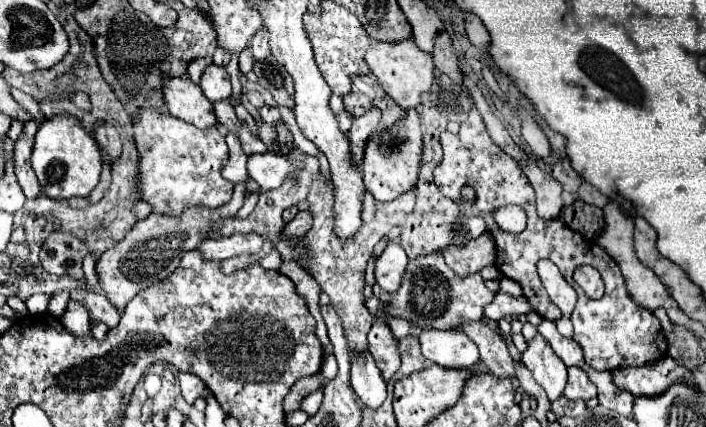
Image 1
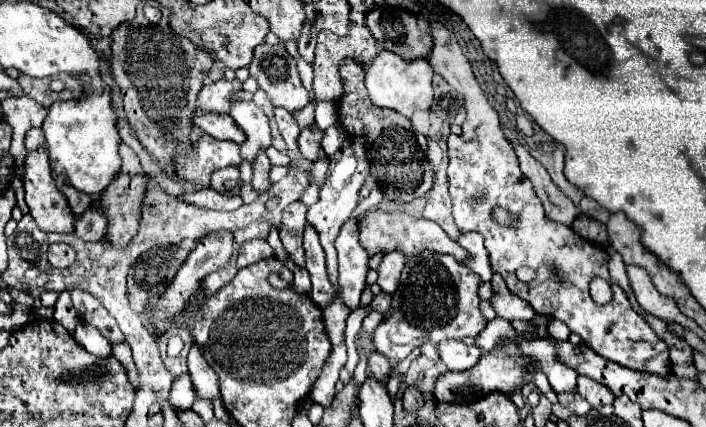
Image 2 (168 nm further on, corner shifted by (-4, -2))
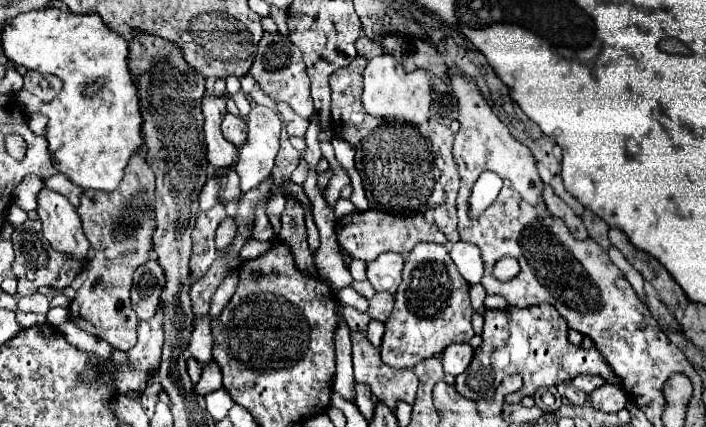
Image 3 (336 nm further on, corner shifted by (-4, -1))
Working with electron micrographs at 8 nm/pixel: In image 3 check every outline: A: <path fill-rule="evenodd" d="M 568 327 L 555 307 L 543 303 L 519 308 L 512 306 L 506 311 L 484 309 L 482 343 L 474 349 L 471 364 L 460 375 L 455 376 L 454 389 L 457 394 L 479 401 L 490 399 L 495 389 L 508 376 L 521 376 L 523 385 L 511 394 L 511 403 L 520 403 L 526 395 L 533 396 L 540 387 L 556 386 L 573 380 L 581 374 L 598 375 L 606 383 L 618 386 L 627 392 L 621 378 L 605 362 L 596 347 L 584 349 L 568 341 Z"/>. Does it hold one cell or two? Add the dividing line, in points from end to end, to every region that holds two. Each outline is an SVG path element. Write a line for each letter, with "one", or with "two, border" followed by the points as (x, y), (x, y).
A: one

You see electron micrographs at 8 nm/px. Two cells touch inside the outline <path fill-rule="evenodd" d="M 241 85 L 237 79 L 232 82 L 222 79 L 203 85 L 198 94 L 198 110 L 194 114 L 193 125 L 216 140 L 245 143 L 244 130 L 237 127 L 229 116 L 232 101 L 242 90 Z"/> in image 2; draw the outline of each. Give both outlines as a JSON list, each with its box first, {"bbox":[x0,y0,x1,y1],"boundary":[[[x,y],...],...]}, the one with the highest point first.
[{"bbox":[198,79,242,114],"boundary":[[[222,79],[211,82],[211,84],[203,85],[203,89],[198,94],[198,110],[202,113],[216,113],[216,114],[227,114],[229,113],[232,101],[237,98],[238,93],[242,90],[242,83],[240,80],[229,80]]]},{"bbox":[193,110,246,144],"boundary":[[[197,110],[193,117],[193,125],[198,126],[206,135],[213,136],[216,140],[236,142],[237,144],[243,144],[246,141],[244,130],[234,124],[229,113],[202,113]]]}]

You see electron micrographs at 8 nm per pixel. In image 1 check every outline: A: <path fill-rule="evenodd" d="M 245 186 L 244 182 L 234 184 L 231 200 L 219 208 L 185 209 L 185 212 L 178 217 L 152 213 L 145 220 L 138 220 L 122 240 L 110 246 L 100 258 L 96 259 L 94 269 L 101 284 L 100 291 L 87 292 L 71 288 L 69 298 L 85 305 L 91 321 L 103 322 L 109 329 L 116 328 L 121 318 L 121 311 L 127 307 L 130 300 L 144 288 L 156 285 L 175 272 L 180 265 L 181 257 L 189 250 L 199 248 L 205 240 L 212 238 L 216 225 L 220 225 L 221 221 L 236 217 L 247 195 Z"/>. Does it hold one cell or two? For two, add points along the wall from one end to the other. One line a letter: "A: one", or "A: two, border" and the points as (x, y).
A: two, border (99, 291), (109, 301), (120, 311)

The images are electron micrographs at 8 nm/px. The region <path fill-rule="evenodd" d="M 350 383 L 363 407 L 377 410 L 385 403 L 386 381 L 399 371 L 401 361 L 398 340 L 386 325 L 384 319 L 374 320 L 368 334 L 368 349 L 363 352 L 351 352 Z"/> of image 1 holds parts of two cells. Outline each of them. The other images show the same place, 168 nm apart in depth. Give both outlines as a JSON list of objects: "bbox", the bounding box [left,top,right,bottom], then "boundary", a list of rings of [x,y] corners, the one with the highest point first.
[{"bbox":[368,318,401,381],"boundary":[[[382,318],[374,320],[371,325],[371,331],[368,334],[368,349],[384,380],[389,381],[399,371],[401,361],[398,340]]]},{"bbox":[350,349,386,410],"boundary":[[[369,349],[351,352],[350,383],[363,407],[377,410],[385,403],[386,380],[375,364]]]}]

